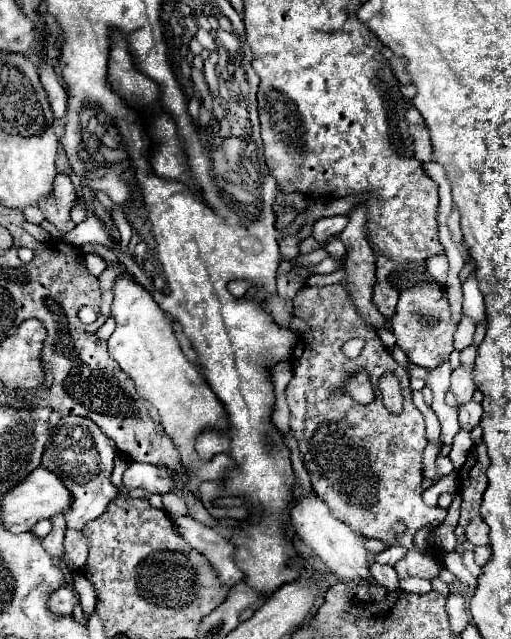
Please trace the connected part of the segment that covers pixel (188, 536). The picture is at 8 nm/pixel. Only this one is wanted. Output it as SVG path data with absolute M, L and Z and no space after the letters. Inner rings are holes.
M187 515L175 517L173 525L175 525L175 531L211 563L217 579L223 585L233 587L235 583L239 583L243 579L243 573L237 569L237 565L233 561L235 547L227 539L223 539L217 531L213 531L211 527L199 523Z

